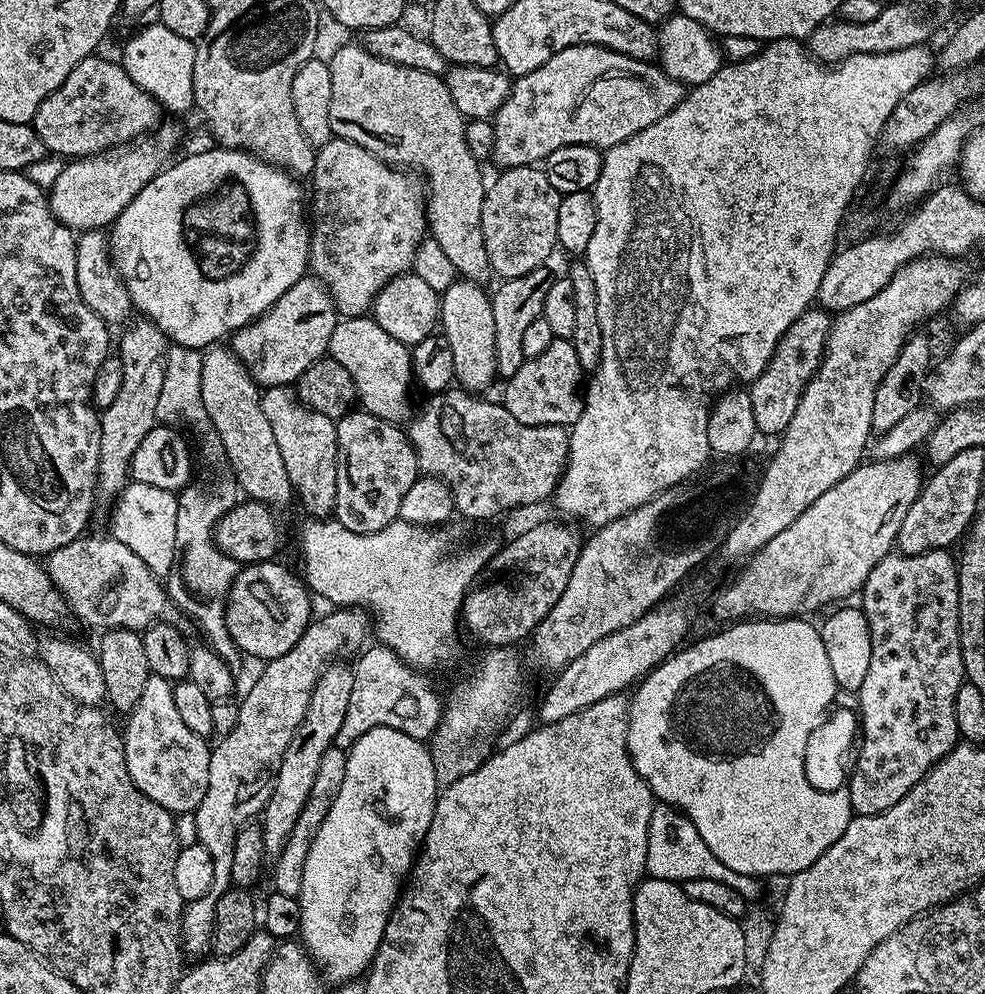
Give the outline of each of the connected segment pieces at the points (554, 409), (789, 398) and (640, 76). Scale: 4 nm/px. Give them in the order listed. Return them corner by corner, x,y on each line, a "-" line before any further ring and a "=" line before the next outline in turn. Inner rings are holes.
554,338
542,354
524,359
516,373
503,381
502,403
526,426
571,426
578,422
584,409
582,385
585,380
584,367
578,362
578,350
574,350
571,340
=
819,306
809,307
808,311
803,312
799,318
792,323
790,330
779,342
776,343
774,354
768,360
768,365
764,373
750,385
750,401
754,410
754,422
756,423
757,433
761,437
779,437
790,426
790,418
794,418
794,410
798,410
798,402
806,390
806,386
812,381
812,376
819,370
820,361
824,359
825,351
828,347
828,331
832,329
833,317
=
597,44
570,46
566,50
558,50
558,54
554,54
550,62
542,62
538,70
530,70
530,74
512,80
506,102
502,102
492,120
494,142
491,159
497,160
499,167
505,169
539,165
562,146
589,144
607,150
618,142
626,142
626,138
638,134
638,130
654,126
658,118
666,118
666,114
670,114
685,95
685,85
667,76
659,63
635,60

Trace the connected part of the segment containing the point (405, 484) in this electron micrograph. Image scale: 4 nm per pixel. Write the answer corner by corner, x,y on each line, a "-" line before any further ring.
351,410
336,420
336,437
338,438
336,459
338,494
334,518
342,526
346,526
346,530
354,530
354,534
370,534
374,530
382,530
382,526
391,524
399,517
402,498
406,498
406,490
414,486
420,472
416,451
408,441
408,433
400,424
391,424
388,420
363,410

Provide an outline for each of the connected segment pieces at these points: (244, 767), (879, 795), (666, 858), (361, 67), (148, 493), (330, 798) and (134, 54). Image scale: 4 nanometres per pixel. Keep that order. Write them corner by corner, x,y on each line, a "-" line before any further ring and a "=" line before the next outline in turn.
340,606
335,610
328,610
324,617
313,619
308,629
282,654
282,658
274,658
263,665
260,677
253,682
245,694
244,700
239,701
238,722
230,734
220,736
217,744
211,745
210,754
210,783
206,786
206,795
195,810
197,820
197,838
199,844
210,850
210,858
214,858
214,882
212,889
202,898
189,900
184,905
184,914
180,918
180,939
182,948
189,957
200,958
211,949
212,927
216,917
218,898
226,894
226,890
233,887
230,865
234,863
234,838
248,824
253,823
263,813
270,794
274,794
274,786
278,778
278,770
282,767
282,758
286,754
286,746
290,746
290,738
294,738
294,730
306,718
306,706
310,706
310,694
314,694
314,686
318,678
324,673
329,664
341,658
355,657
365,647
364,639
370,636
370,616
360,606
=
939,548
933,552
923,552
906,556
903,554
889,554
870,570
870,578
866,578
864,590
862,593
862,607
866,614
866,622
870,626
870,667
866,670
866,679
862,682
858,699
860,699
860,708
858,707
859,727
862,729
862,735
858,740
860,753
856,769
850,773
850,779
846,784
846,791
850,794
853,813
857,816
869,816
890,810
894,802
902,802
914,786
926,775
926,773
946,754
950,754
960,740
960,731
958,722
954,718
954,698
958,698
958,690
966,683
966,673
964,671
964,649
960,646
960,637
962,635
962,597
960,595
960,574
958,571
958,560
955,555
951,556
951,551
=
653,803
646,850
646,872
651,879
669,880
681,886
694,878
714,878
714,882
726,882
726,886
734,886
734,890
738,890
738,894
742,894
749,902
755,902
760,896
761,881
755,876
738,874
738,870
730,870
730,866
722,866
722,862
714,858
710,846
702,842
702,834
694,830
694,822
690,822
688,816
671,804
=
359,43
342,45
333,56
330,56
328,65
330,66
331,83
330,126
332,127
333,137
354,142
358,146
370,150
370,154
374,154
380,160
384,160
390,165
407,166
409,169
417,168
424,175
422,184
426,189
426,211
428,214
430,239
438,242
438,246
442,246
442,250
446,250
446,255
450,257
450,262
454,262
454,270
457,277
481,286
487,285
487,280
493,279
494,273
490,266
490,254
486,254
486,238
482,238
482,202
484,201
484,193
486,191
486,179
484,180
483,174
480,173
480,168
482,168
481,161
476,160
474,154
470,154
470,146
466,146
466,134
464,133
466,121
464,115
460,113
458,106
454,106
454,98
450,98
450,90
444,85
443,79
434,74
426,74
426,70
410,70
406,66
398,66
394,62
386,62
382,58
367,52
=
129,482
118,501
116,513
112,516
110,535
113,540
122,542
129,550
134,550
138,558
155,576
167,577
176,561
174,550
174,529
178,523
177,493
162,490
161,487
=
335,746
328,748
326,754
322,754
322,763
314,777
314,786
306,797
306,806
302,806
302,814
298,814
298,820
290,830
290,838
286,838
286,846
282,846
282,854
278,854
270,868
270,880
272,876
273,884
271,887
278,894
299,897
302,890
302,870
306,867
306,854
310,854
314,834
318,834
318,826
326,822
326,814
330,814
330,806
334,806
334,798
338,798
338,790
342,790
342,778
346,778
347,761
347,751
=
158,22
145,26
141,32
136,32
124,44
122,63
126,74
142,90
146,90
161,104
168,113
193,111
196,99
194,98
194,54
196,44
178,34
172,33
168,27

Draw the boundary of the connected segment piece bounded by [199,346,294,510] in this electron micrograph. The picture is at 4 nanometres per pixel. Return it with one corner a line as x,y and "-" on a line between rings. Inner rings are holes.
209,347
199,359
202,362
201,402
226,448
229,466
233,468
241,493
247,499
276,510
283,504
293,503
290,474
286,474
286,465
282,463
282,450
278,450
270,418
266,418
266,410
262,410
261,385
248,373
231,347

